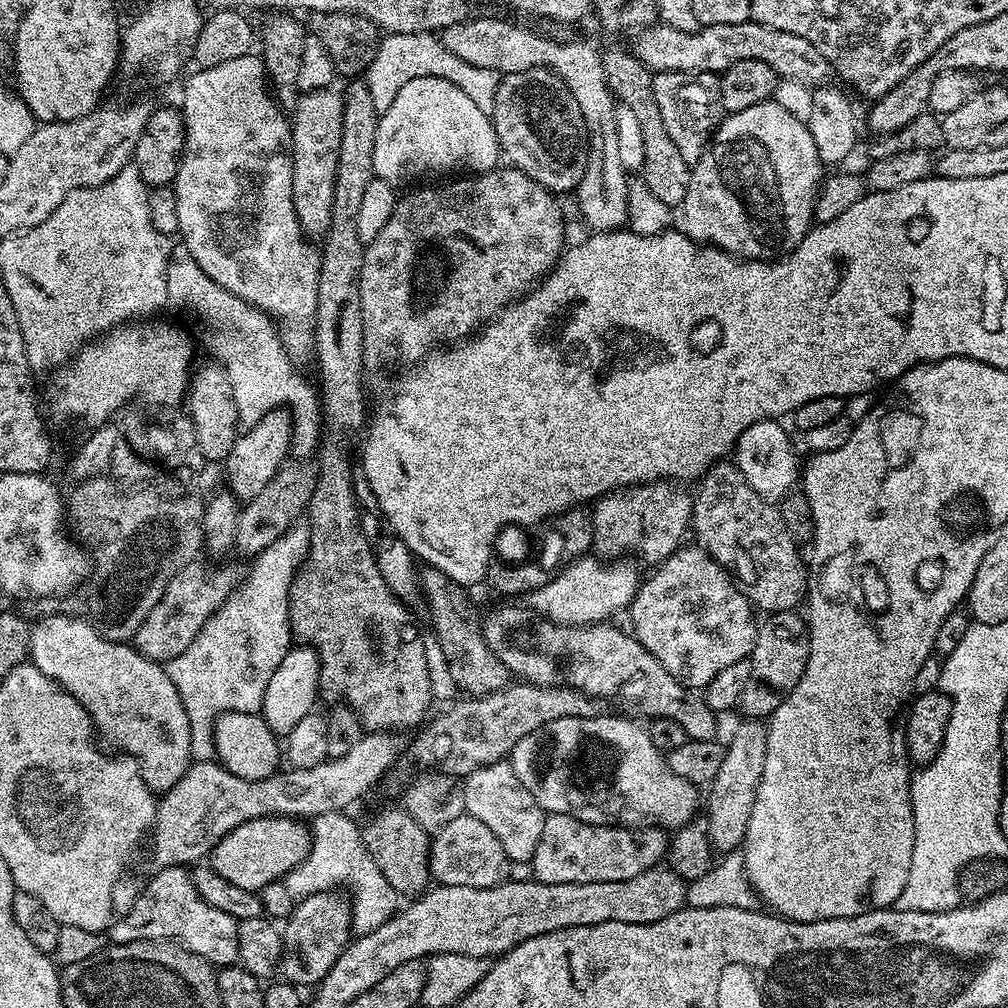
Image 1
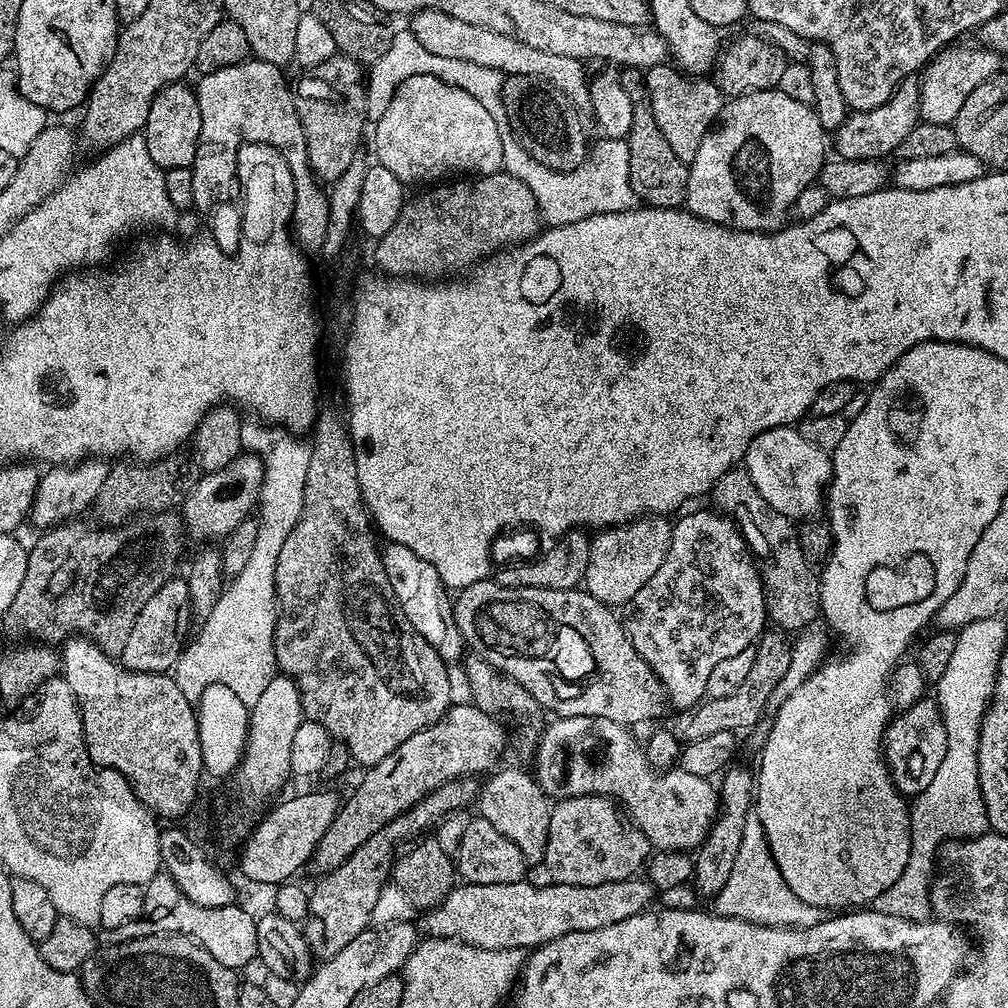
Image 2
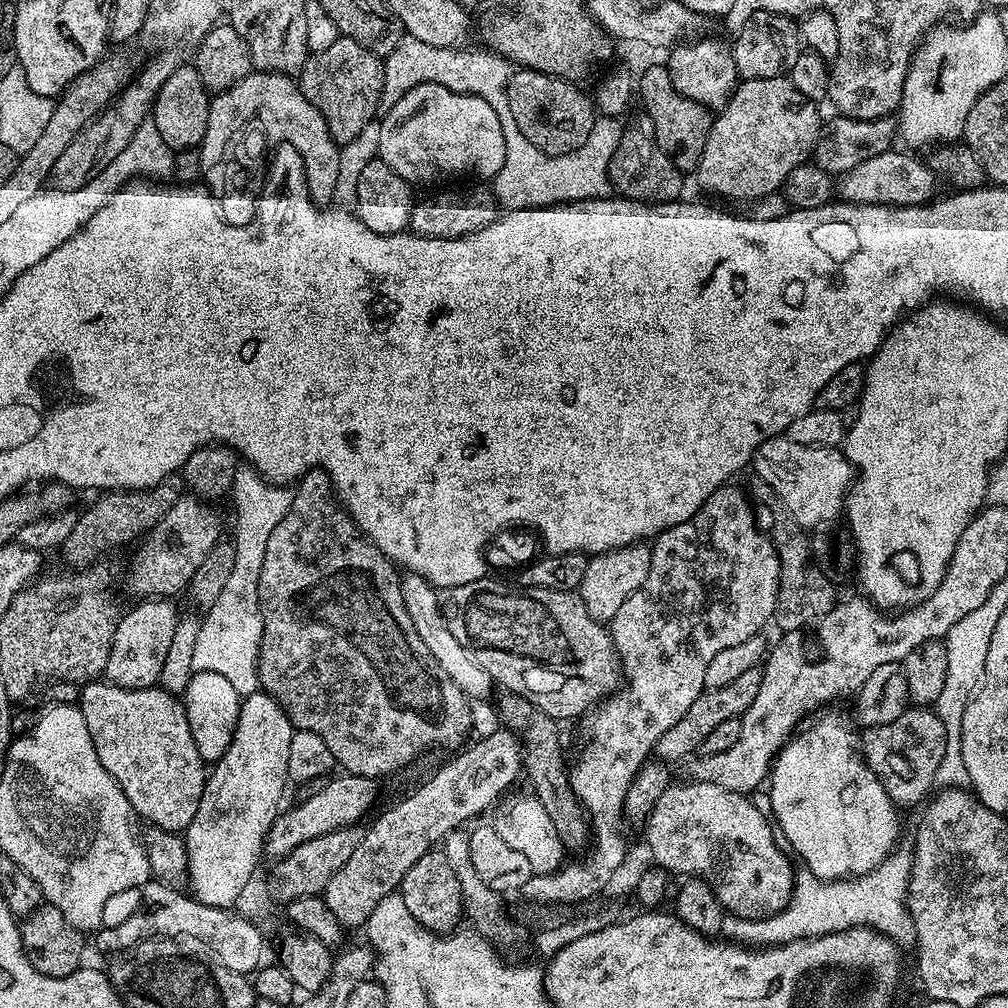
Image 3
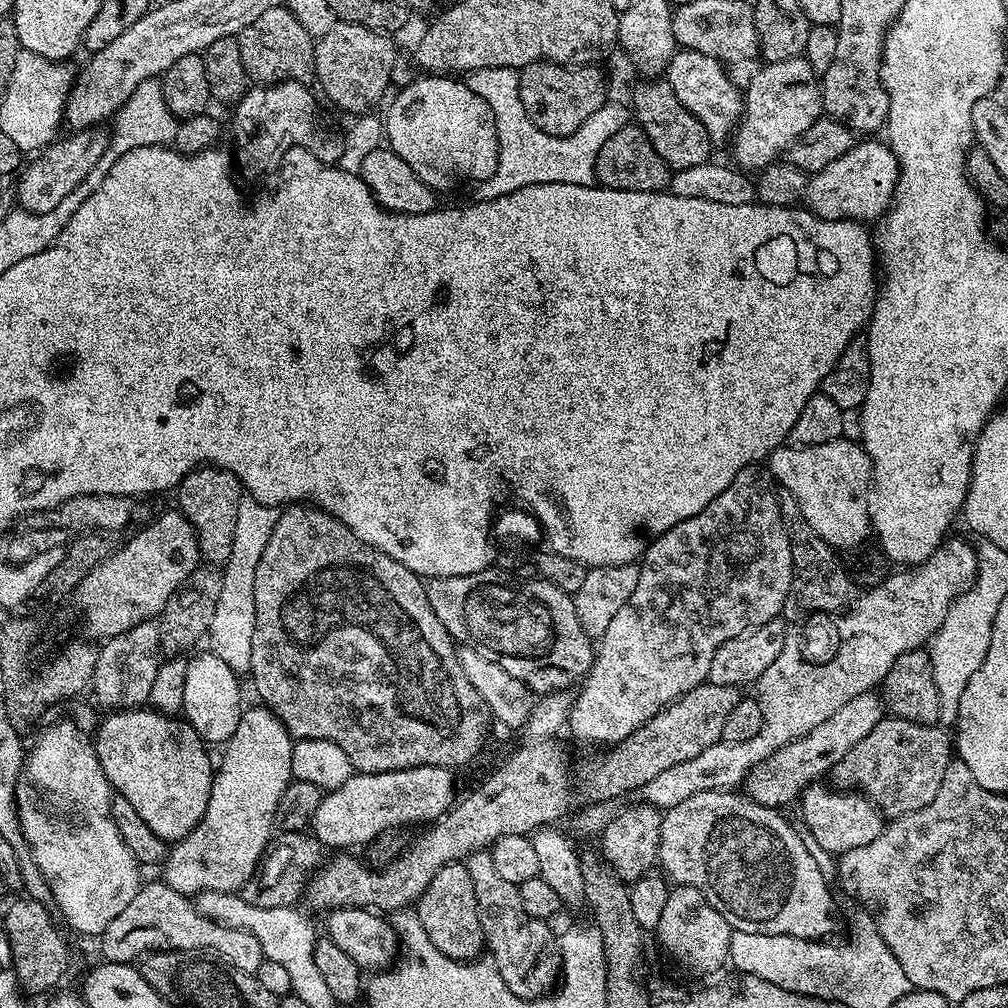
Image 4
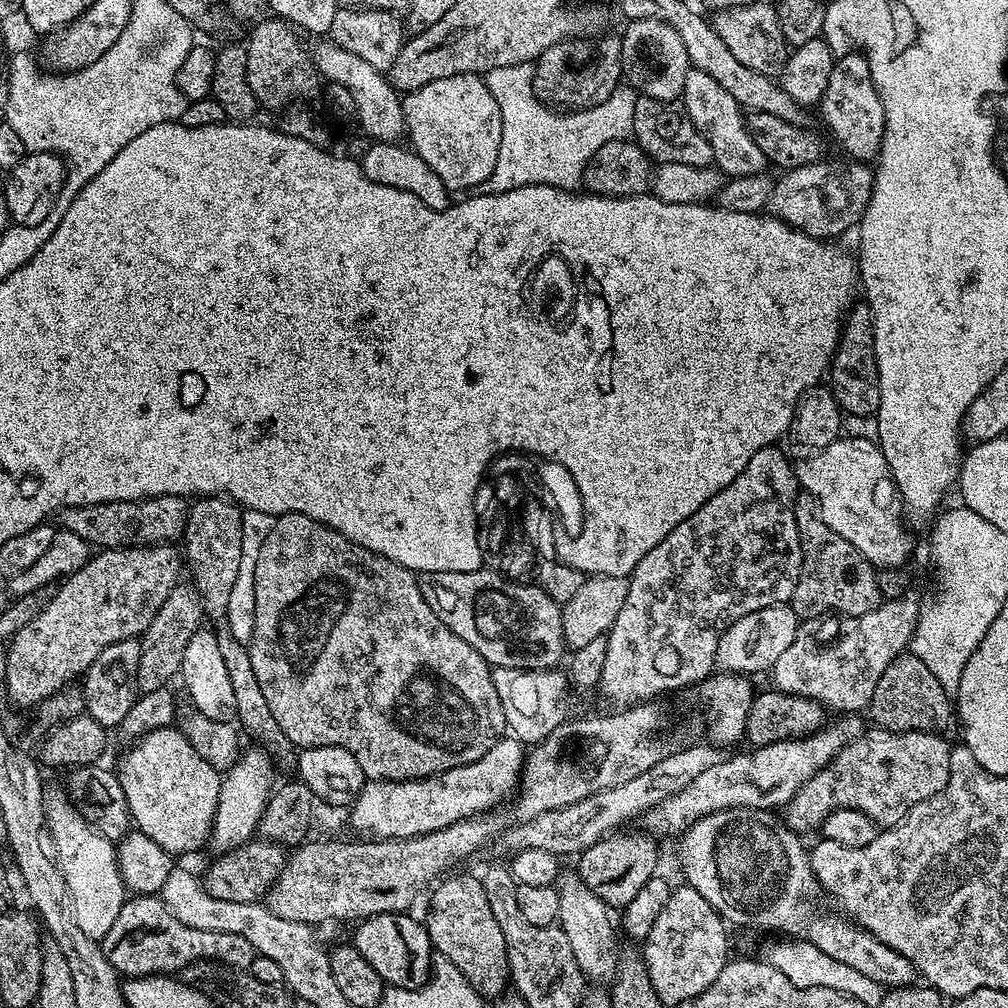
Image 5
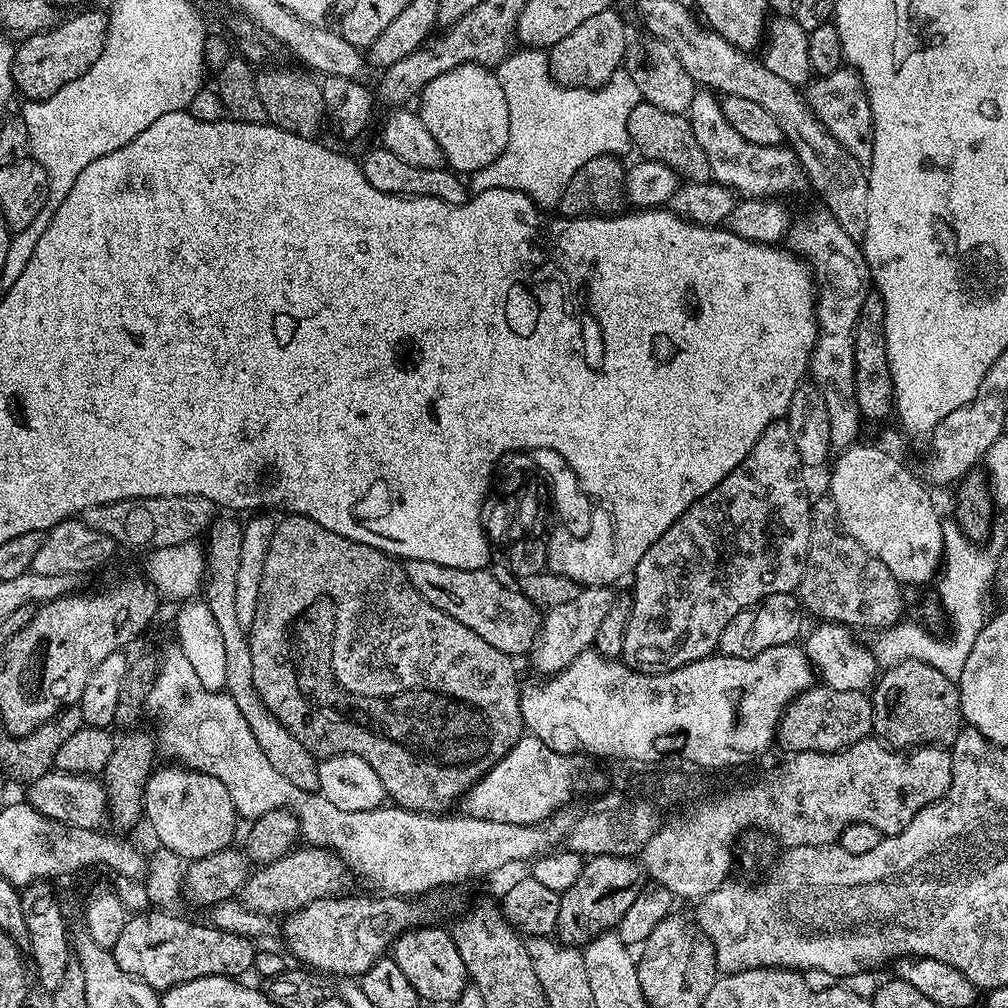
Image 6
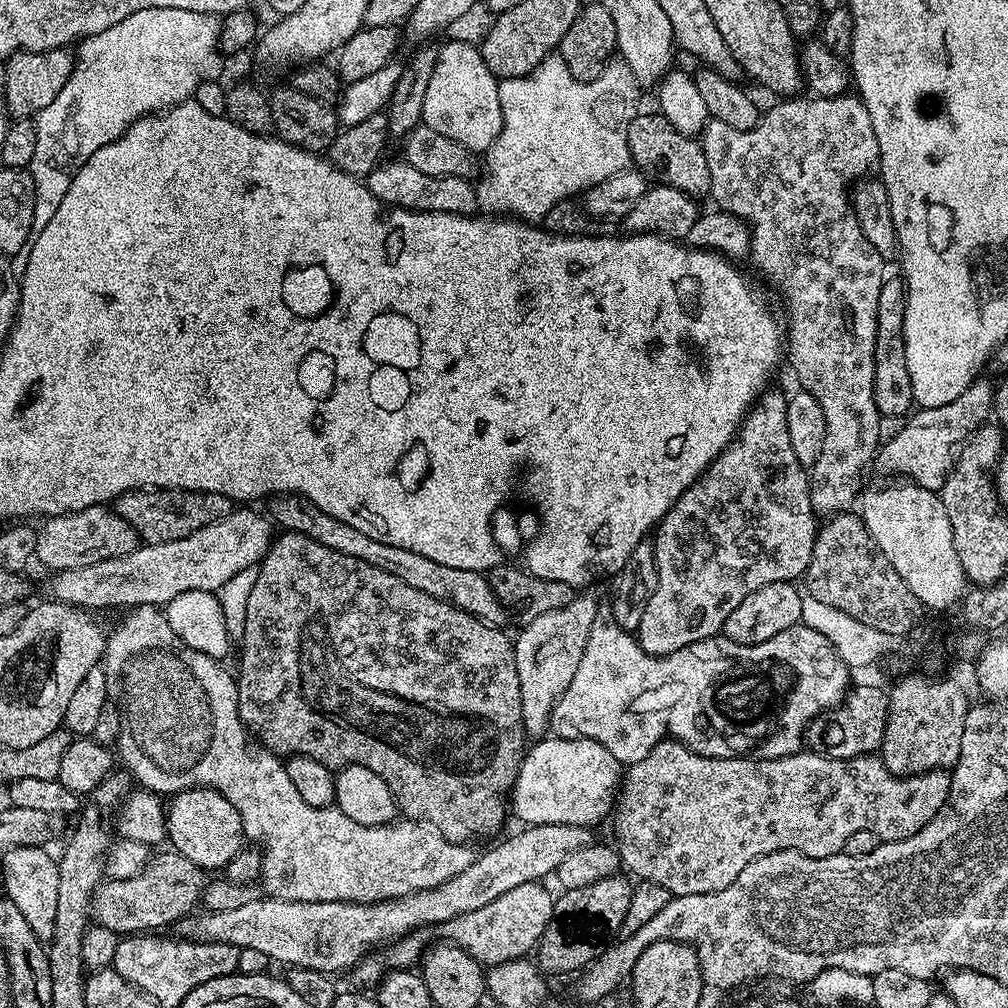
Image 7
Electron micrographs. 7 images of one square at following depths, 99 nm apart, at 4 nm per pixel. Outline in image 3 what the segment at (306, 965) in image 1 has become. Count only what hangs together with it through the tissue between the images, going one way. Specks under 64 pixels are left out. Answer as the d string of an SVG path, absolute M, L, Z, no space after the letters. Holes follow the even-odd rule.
M503 726L490 737L473 739L452 755L456 754L425 784L390 805L372 825L364 828L362 842L358 842L354 854L350 854L346 866L324 887L322 895L326 906L330 906L334 918L345 929L367 925L378 902L399 889L406 870L410 870L422 854L433 851L467 820L480 818L475 816L482 815L492 803L495 805L505 795L503 792L522 776L524 745L515 732Z

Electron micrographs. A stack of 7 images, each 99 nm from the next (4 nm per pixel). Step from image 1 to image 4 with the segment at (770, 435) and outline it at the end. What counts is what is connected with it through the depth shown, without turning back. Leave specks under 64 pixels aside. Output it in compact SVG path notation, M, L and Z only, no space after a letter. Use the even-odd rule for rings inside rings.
M841 438L805 448L781 446L768 455L766 468L783 491L794 494L794 502L810 530L814 530L814 534L818 534L818 538L822 538L831 548L856 548L870 536L872 520L868 516L868 502L864 495L872 478L872 460L865 454L863 444Z

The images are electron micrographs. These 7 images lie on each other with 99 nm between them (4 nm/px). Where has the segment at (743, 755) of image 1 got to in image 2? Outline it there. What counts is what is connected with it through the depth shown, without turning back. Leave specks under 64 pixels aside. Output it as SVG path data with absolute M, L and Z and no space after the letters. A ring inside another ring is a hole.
M729 767L719 777L719 815L713 822L708 836L694 852L694 888L701 897L716 897L722 886L726 886L726 878L730 878L734 870L734 858L738 858L738 846L742 846L746 822L754 808L756 781L753 773L736 767Z

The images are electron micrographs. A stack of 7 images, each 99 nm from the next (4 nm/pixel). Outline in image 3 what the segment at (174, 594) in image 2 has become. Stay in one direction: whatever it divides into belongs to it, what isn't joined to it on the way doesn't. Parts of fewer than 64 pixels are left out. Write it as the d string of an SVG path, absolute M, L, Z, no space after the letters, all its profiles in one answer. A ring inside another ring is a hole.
M144 598L132 609L125 611L116 622L114 630L114 642L110 646L110 658L106 658L103 679L109 684L117 684L123 688L150 688L159 685L162 665L166 653L170 647L170 641L174 639L174 626L178 619L178 611L168 598Z

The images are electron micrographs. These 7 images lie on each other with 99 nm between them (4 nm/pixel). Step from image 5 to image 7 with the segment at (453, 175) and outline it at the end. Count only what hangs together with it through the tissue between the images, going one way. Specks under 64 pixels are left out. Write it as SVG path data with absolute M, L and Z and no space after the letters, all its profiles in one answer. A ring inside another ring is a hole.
M452 40L449 44L441 43L439 49L434 74L430 74L430 87L426 89L423 123L438 130L438 134L446 134L446 138L458 142L473 154L487 153L502 130L502 102L498 102L498 77L486 66L475 43L467 44L464 40Z

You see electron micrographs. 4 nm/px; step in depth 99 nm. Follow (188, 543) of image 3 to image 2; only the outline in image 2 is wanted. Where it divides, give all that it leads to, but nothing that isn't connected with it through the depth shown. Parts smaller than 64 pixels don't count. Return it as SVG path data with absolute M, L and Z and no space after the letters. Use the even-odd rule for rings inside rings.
M241 454L230 466L222 470L201 475L193 483L190 494L186 494L182 505L182 528L192 540L200 542L220 542L244 520L253 515L260 497L260 487L264 477L264 461L255 454Z

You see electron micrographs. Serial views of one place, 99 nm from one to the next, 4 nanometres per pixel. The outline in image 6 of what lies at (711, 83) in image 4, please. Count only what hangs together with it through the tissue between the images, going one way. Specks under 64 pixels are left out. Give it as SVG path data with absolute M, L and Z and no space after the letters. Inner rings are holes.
M696 91L686 115L694 130L694 138L698 138L698 146L702 146L702 150L706 150L706 158L710 158L712 180L716 183L731 188L744 198L780 198L785 195L783 192L790 191L799 180L801 182L800 163L792 149L788 146L754 146L754 142L746 142L746 138L726 122L717 93Z

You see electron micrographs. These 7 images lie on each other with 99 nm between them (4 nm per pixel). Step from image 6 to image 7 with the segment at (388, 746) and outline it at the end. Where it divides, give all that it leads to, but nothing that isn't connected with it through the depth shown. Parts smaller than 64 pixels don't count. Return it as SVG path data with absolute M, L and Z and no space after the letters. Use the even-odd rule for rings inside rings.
M281 531L273 539L268 553L258 565L258 578L246 606L246 630L240 648L240 676L235 677L238 694L238 714L249 737L256 736L261 745L281 758L309 756L322 762L330 770L341 770L350 764L361 764L374 771L386 782L396 803L399 815L409 820L422 820L434 827L455 844L468 844L483 836L492 836L504 824L510 812L510 793L516 785L520 761L526 751L526 733L522 722L522 690L516 669L516 650L513 637L500 632L497 625L487 624L474 614L455 608L445 600L422 594L414 586L406 586L402 578L370 566L350 554L338 554L306 534Z

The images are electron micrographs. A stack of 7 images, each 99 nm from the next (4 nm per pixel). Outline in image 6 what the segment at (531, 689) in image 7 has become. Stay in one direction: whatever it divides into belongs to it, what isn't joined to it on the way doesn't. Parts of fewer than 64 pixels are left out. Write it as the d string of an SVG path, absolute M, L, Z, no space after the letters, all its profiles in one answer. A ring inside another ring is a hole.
M581 587L578 598L565 602L563 606L547 609L543 613L540 632L530 653L533 670L541 672L539 675L544 678L554 676L557 672L566 670L566 666L570 666L570 662L574 662L578 654L589 651L596 643L598 629L606 619L606 614L610 614L613 599L614 592L611 587Z

